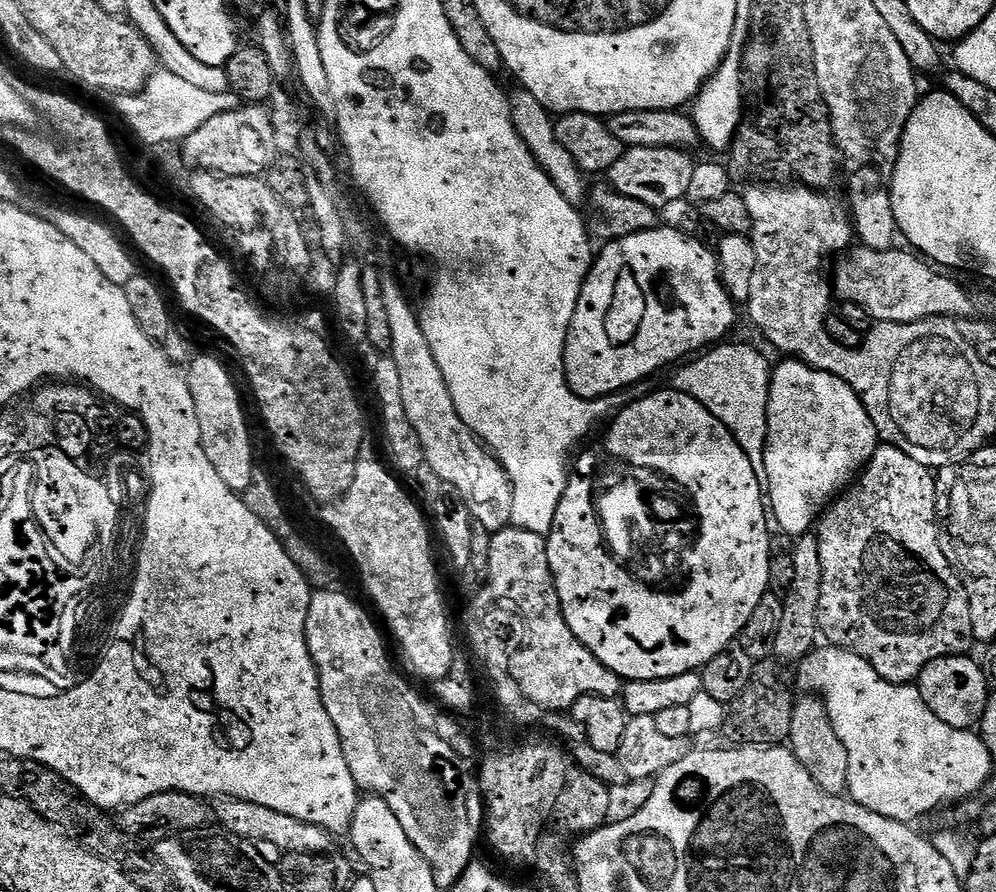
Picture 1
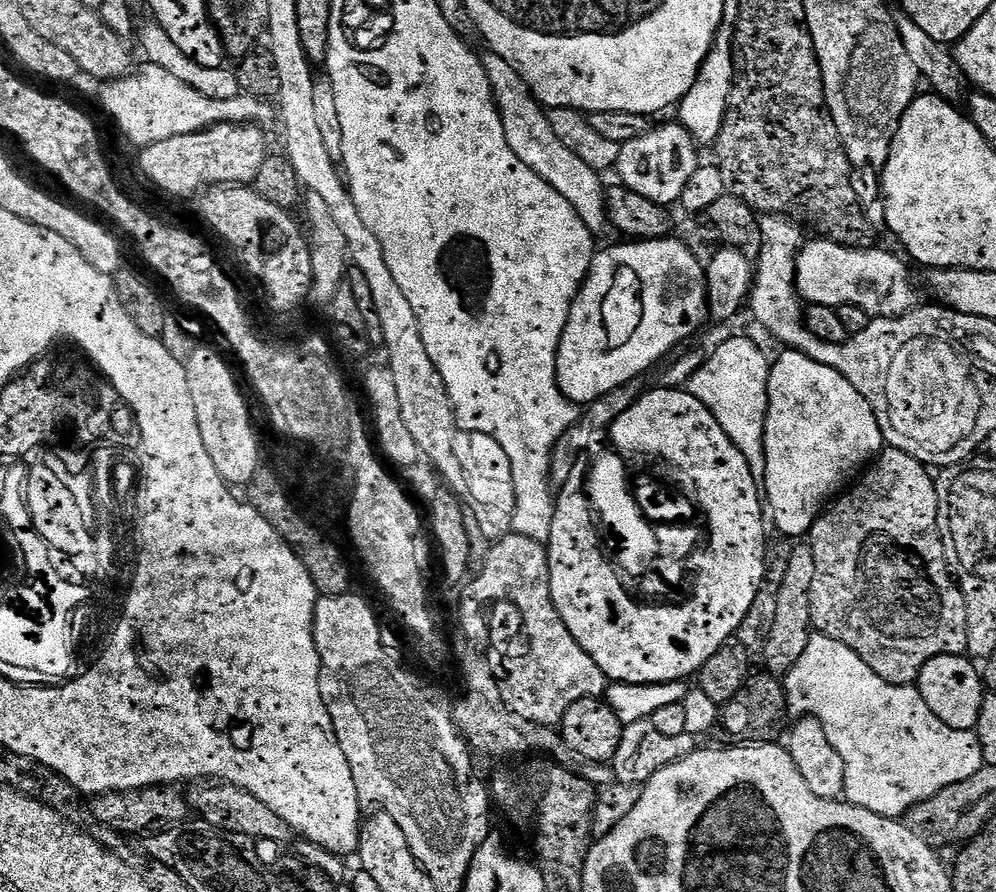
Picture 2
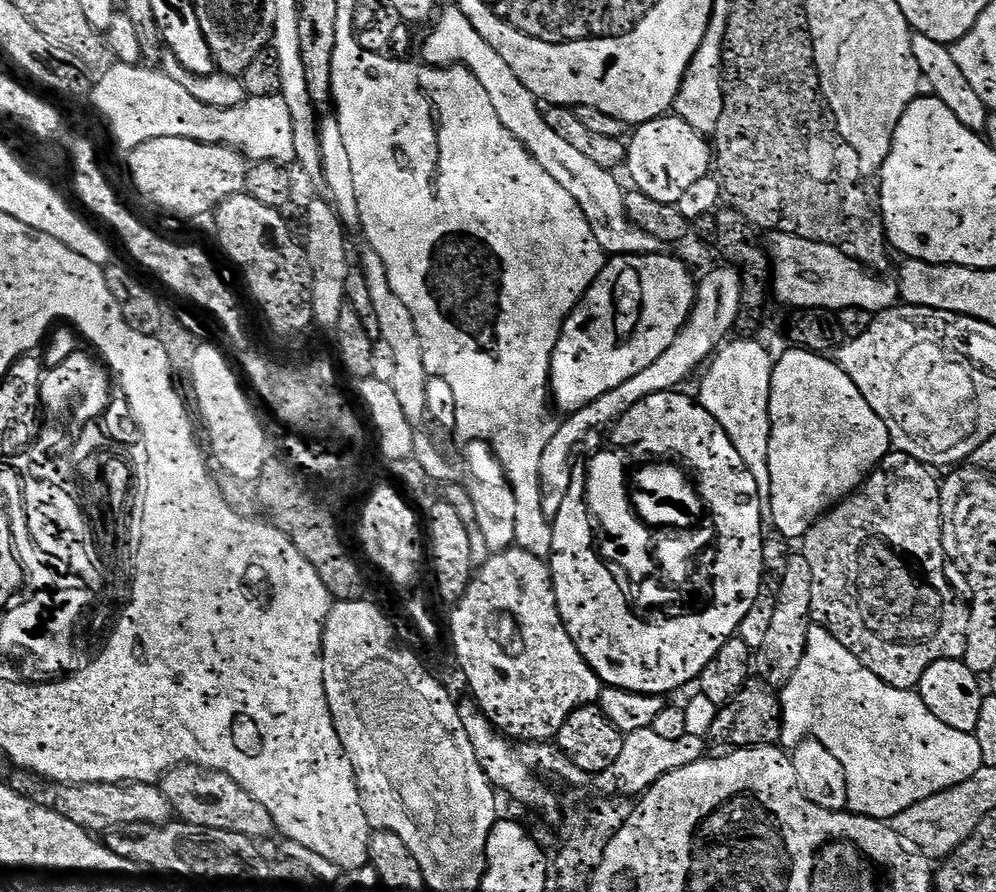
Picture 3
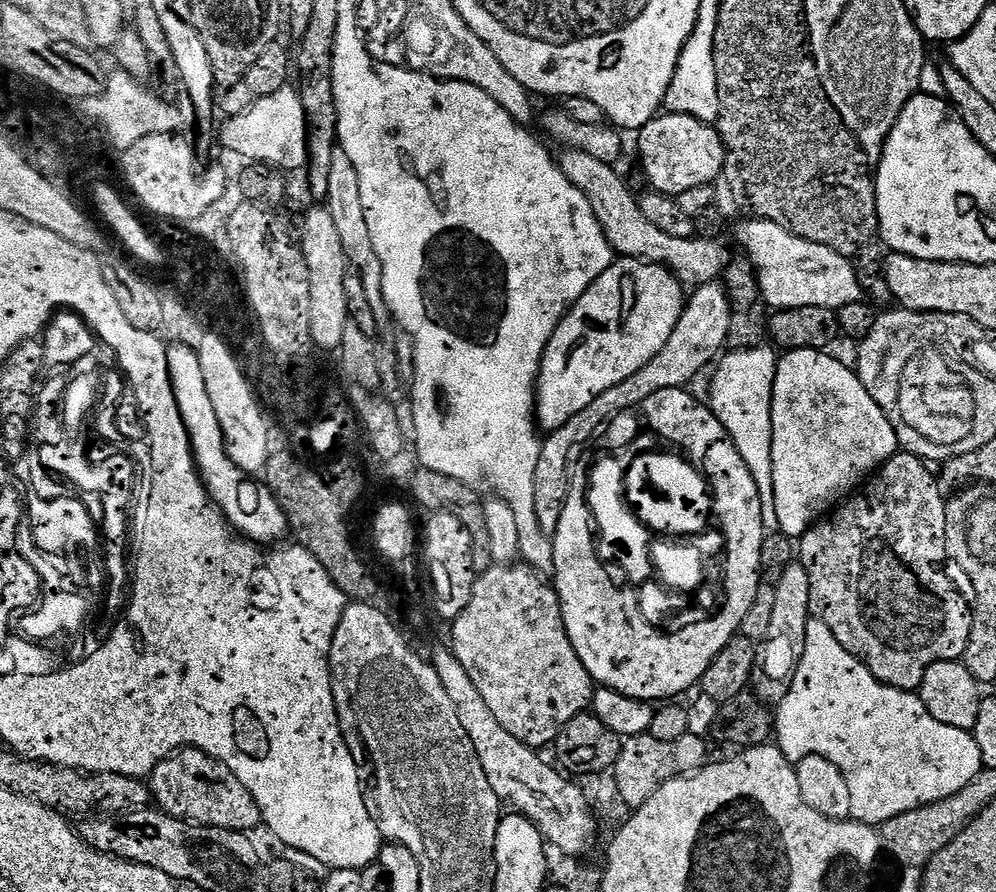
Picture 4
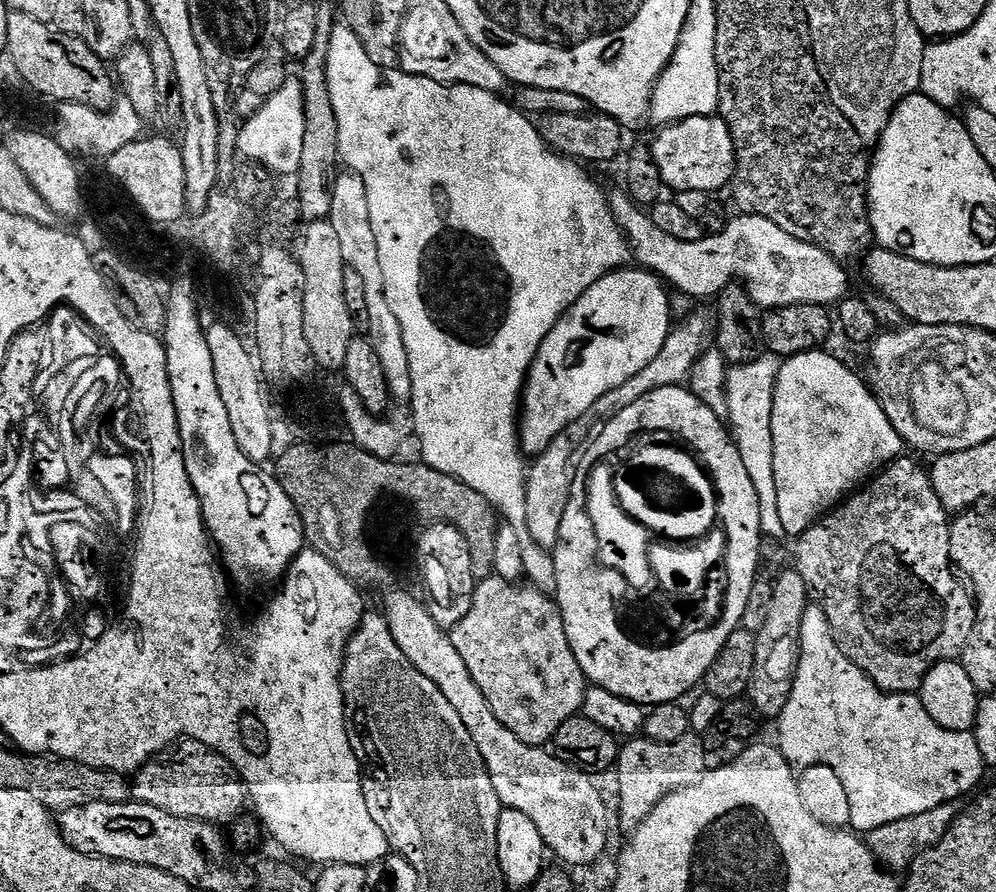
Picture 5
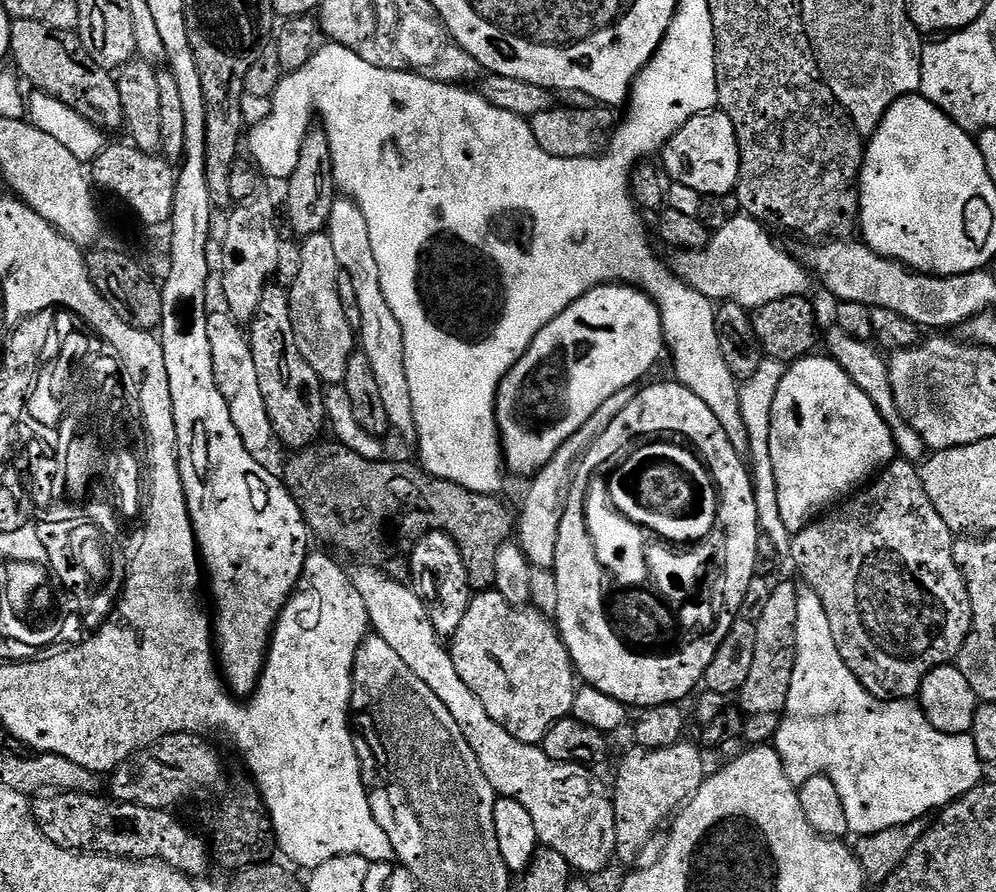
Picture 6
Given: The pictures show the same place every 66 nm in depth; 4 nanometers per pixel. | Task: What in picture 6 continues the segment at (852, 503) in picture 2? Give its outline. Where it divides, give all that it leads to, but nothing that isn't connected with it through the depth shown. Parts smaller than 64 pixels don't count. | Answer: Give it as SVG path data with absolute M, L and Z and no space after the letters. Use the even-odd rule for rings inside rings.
M903 458L893 459L867 487L857 491L851 498L845 499L839 506L833 507L827 514L813 520L801 532L795 533L791 537L792 560L796 563L801 578L804 579L803 583L812 588L814 594L818 594L818 598L822 598L826 618L830 618L834 646L838 646L838 654L842 654L842 662L846 662L846 666L850 666L854 678L858 678L858 682L862 682L864 689L870 695L878 697L879 700L910 700L919 697L920 687L926 674L930 674L930 670L940 668L944 664L952 664L970 634L972 625L970 594L966 590L966 582L954 562L953 543L954 534L946 526L946 522L942 522L938 510L934 510L934 502L930 502L930 498L926 498L926 486L922 486L922 478L917 465Z

